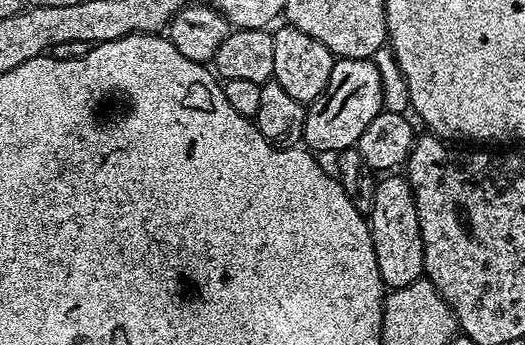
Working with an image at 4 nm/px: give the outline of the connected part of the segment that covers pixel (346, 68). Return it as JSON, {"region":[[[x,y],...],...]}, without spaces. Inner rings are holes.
{"region":[[[339,58],[332,68],[332,76],[328,76],[324,92],[309,103],[302,142],[314,152],[349,150],[360,140],[360,132],[364,132],[383,109],[381,78],[376,64],[368,58]]]}

